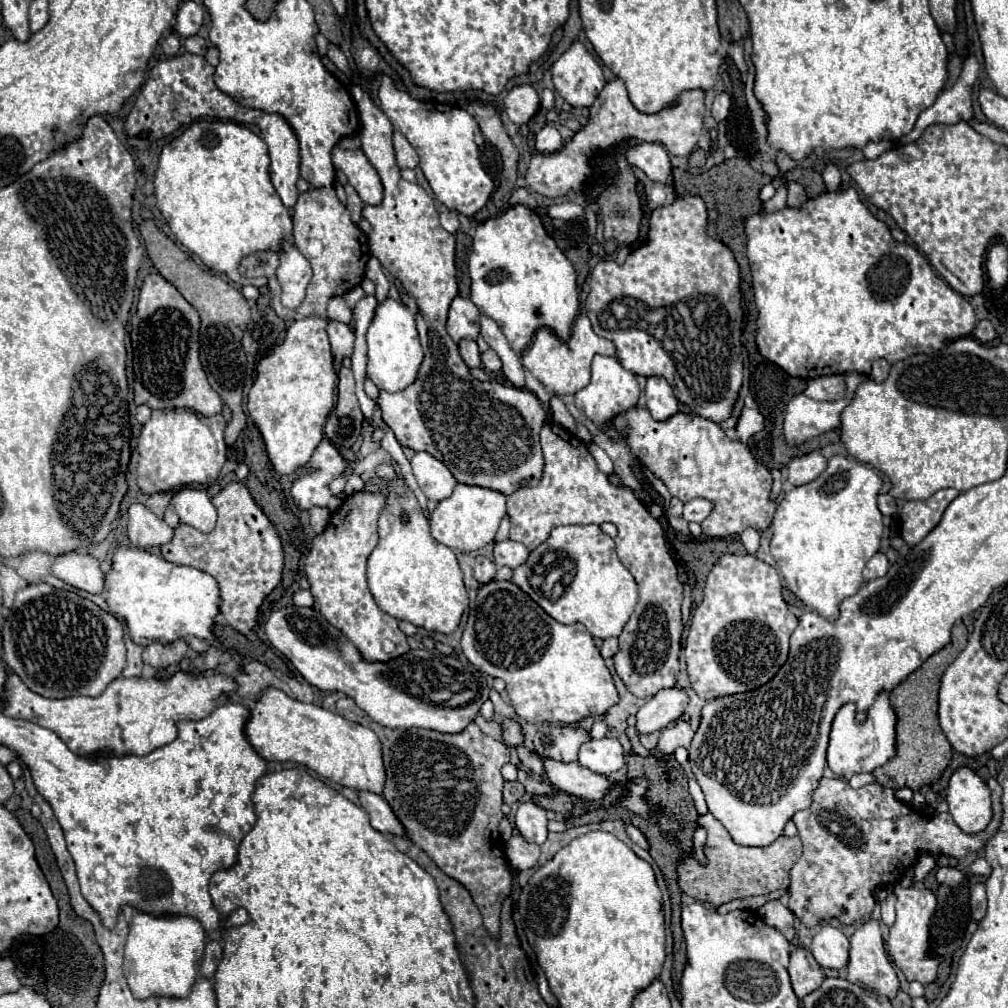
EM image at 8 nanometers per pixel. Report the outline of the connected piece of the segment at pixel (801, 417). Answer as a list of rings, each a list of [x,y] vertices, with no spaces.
[[[845,374],[845,378],[847,378],[847,398],[839,402],[817,402],[807,398],[805,394],[799,394],[791,402],[787,402],[783,422],[783,436],[787,444],[799,446],[805,440],[811,440],[839,426],[841,410],[853,398],[851,394],[855,392],[855,388],[865,380],[865,376],[859,374]]]

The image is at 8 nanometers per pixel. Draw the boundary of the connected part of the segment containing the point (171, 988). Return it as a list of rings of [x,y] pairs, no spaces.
[[[135,912],[129,924],[129,936],[125,944],[123,972],[135,998],[147,1000],[153,996],[189,996],[191,986],[199,978],[199,968],[205,950],[205,930],[189,916],[165,916],[155,918]]]

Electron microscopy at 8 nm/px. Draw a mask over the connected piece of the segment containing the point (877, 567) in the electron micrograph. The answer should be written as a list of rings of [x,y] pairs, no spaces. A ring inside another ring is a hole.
[[[877,552],[865,566],[863,570],[863,578],[865,580],[873,580],[873,578],[881,578],[887,574],[887,568],[889,568],[889,560],[883,552]]]

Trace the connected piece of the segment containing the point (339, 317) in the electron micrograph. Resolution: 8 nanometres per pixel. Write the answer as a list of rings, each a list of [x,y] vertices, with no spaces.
[[[333,296],[333,298],[329,300],[327,314],[329,314],[329,318],[331,318],[331,320],[343,322],[343,324],[347,324],[347,322],[353,318],[351,310],[347,308],[347,304],[345,304],[345,300],[343,300],[341,296]]]

